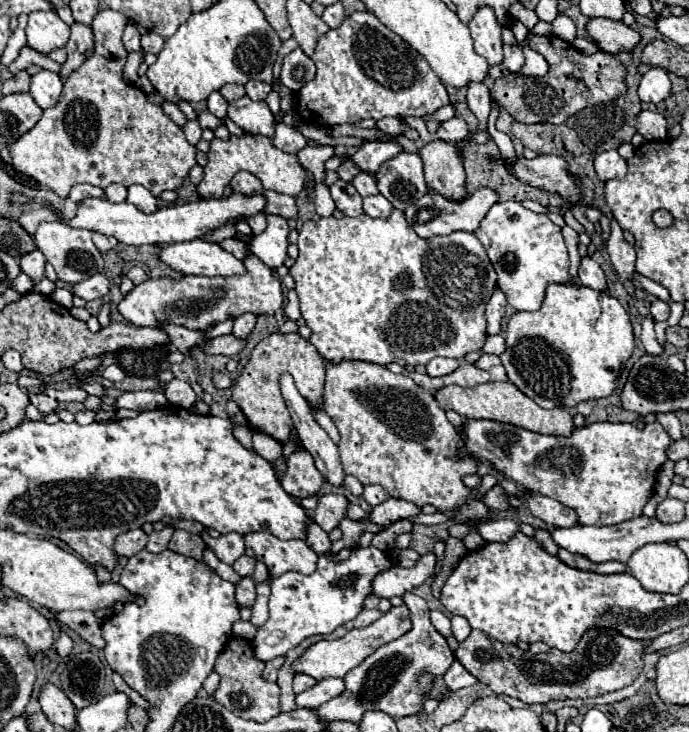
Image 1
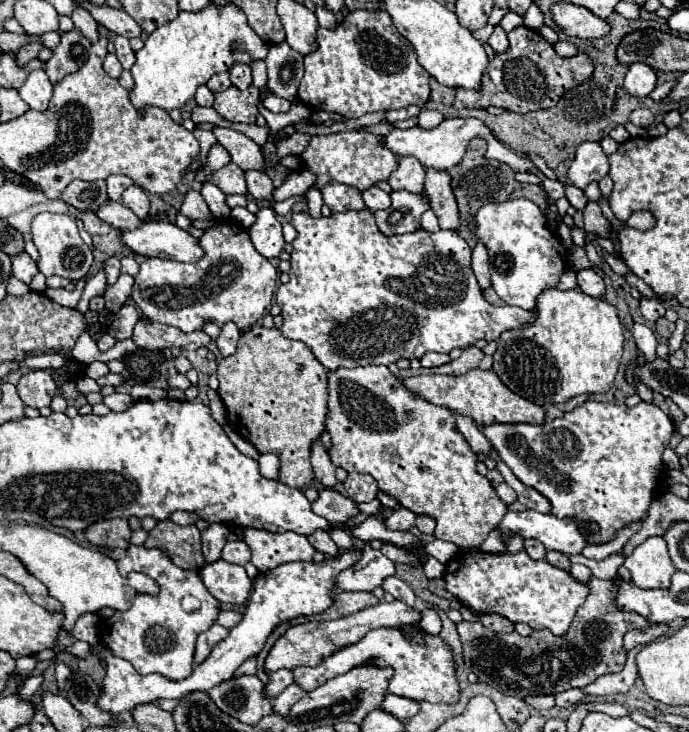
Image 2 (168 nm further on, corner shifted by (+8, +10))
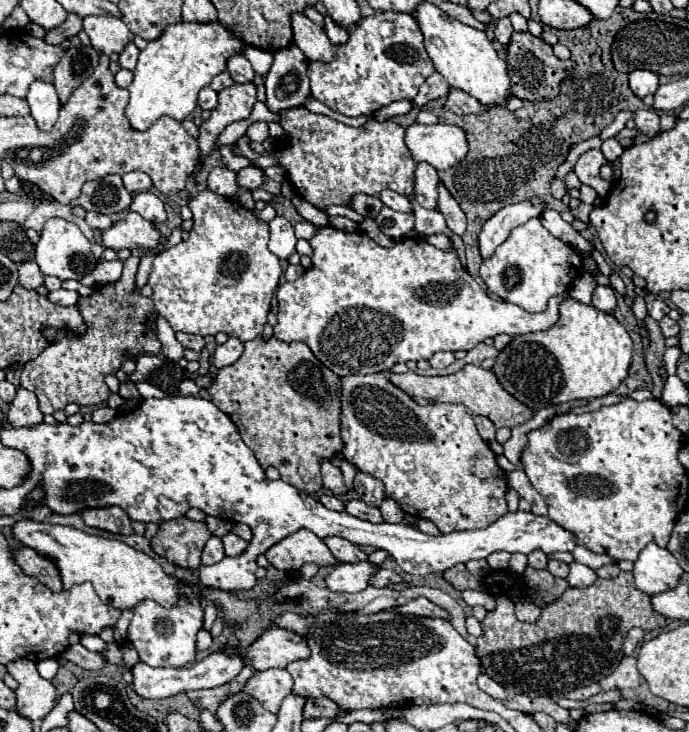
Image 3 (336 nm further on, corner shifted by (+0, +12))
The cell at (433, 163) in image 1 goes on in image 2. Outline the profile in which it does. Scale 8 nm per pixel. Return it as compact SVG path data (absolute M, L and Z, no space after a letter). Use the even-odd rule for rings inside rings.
M427 168L425 178L425 194L431 202L431 210L439 218L439 226L443 230L457 230L459 228L459 210L451 190L451 176L443 170Z

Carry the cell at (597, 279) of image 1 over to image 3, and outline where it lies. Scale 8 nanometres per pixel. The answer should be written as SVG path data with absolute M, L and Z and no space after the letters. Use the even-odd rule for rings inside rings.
M599 284L595 288L595 292L593 292L593 306L599 308L599 310L603 310L603 312L613 312L615 304L617 304L617 300L615 300L613 288Z

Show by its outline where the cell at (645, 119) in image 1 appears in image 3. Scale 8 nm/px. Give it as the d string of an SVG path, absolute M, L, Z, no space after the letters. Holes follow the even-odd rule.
M643 108L639 112L635 112L633 116L637 130L649 136L655 136L659 132L659 114L653 108Z

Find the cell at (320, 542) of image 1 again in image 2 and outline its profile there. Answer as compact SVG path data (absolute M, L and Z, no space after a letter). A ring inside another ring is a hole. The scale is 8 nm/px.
M317 530L317 532L313 532L313 534L309 536L309 542L311 542L319 552L323 552L323 554L329 556L329 558L339 556L339 548L337 548L335 542L331 540L329 532L325 532L325 530Z

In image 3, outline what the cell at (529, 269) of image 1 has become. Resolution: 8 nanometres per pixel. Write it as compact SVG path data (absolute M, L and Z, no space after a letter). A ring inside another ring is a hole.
M539 218L511 230L509 238L497 246L495 256L481 264L481 278L499 298L525 308L527 312L543 312L551 296L569 290L571 280L583 272L583 256L569 244L555 238L543 228Z

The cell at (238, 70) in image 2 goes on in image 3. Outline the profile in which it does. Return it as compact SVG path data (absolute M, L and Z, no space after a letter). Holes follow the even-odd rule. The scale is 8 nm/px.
M241 54L231 56L231 60L227 62L227 70L229 70L231 78L235 82L241 82L241 84L243 82L253 82L253 78L255 78L255 72L253 72L249 60L245 56L241 56Z

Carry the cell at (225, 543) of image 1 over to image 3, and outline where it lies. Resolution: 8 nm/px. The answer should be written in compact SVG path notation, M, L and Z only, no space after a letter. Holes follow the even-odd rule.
M211 536L203 548L203 564L215 564L219 562L221 558L225 558L225 552L223 552L223 542L221 538L217 536Z

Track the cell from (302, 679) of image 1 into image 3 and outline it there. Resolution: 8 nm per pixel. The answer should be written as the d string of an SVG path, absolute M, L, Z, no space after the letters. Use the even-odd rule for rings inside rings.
M265 670L265 672L255 672L251 680L245 684L245 692L251 692L263 708L269 712L277 712L283 698L291 692L293 688L293 678L287 670Z

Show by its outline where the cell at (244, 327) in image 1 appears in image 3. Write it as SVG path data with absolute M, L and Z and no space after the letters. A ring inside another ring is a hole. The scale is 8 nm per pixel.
M229 338L225 344L217 346L215 350L215 358L213 358L213 364L217 368L223 368L223 366L229 366L233 364L235 360L239 360L239 356L243 354L243 342L239 338Z

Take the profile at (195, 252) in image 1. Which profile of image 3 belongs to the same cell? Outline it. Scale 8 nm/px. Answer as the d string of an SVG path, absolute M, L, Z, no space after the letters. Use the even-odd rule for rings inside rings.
M127 212L125 222L113 224L109 230L103 232L103 246L111 250L143 250L149 252L161 244L161 232L149 220L145 220L137 212Z

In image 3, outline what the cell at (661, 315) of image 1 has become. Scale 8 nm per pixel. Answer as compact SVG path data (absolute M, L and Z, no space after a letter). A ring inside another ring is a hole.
M653 296L653 298L647 300L647 310L649 310L649 316L651 316L653 320L657 320L657 322L659 322L663 316L669 314L669 306L667 306L661 298L657 298L657 296Z

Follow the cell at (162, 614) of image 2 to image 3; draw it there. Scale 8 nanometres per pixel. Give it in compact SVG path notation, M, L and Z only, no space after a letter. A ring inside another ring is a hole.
M181 584L179 600L173 608L163 608L153 600L143 600L133 610L133 620L127 630L127 640L139 652L139 660L149 666L183 668L195 660L197 632L203 628L203 598L191 584Z

